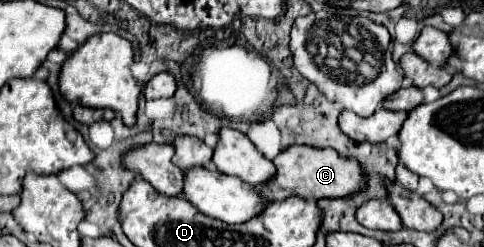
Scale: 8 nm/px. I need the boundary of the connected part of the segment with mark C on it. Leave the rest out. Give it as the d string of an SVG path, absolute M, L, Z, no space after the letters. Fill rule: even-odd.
M291 146L285 152L281 152L275 160L277 176L271 180L271 184L263 184L259 188L261 196L267 202L283 200L289 196L301 196L307 200L319 200L319 198L345 198L351 194L359 194L367 188L367 176L363 172L363 166L355 158L343 158L335 150L327 148L313 148L313 146Z

